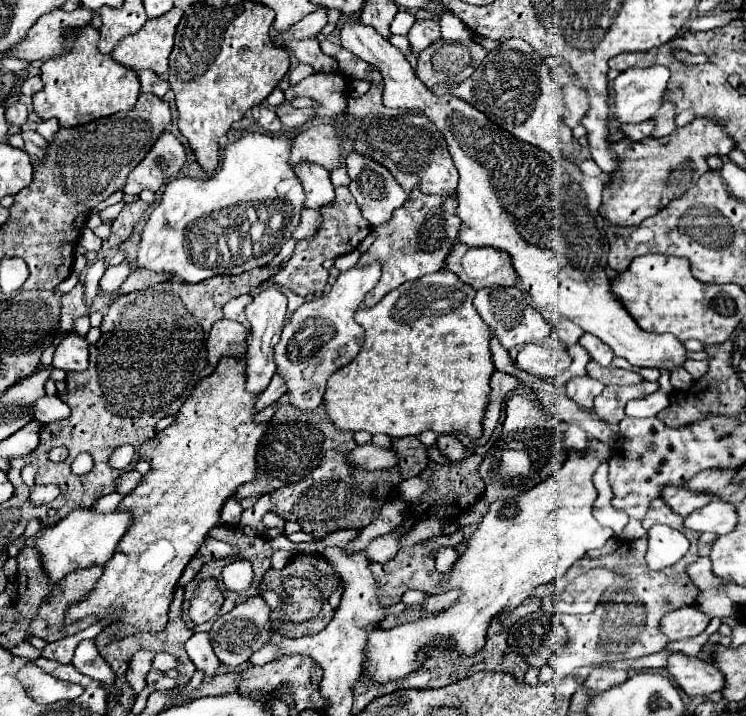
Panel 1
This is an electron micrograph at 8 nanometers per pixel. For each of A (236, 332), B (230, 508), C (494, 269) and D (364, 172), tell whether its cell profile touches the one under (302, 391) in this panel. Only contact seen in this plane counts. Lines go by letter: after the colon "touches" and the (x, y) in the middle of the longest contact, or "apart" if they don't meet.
A: apart
B: apart
C: apart
D: apart

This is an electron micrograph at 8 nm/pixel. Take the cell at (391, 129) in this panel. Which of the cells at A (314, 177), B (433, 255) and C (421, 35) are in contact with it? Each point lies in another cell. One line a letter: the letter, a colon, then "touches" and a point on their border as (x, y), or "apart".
A: apart
B: touches (429, 194)
C: apart

